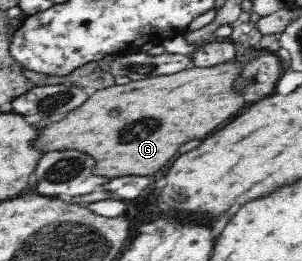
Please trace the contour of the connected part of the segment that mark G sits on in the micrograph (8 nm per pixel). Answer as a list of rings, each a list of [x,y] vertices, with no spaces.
[[[234,59],[216,67],[192,67],[174,75],[149,77],[146,81],[128,85],[114,84],[103,90],[90,92],[86,103],[78,111],[70,113],[64,121],[46,125],[34,145],[38,145],[38,149],[42,149],[44,153],[52,149],[78,149],[82,153],[90,153],[90,157],[96,159],[94,173],[102,177],[154,175],[176,155],[180,145],[192,139],[208,137],[218,125],[234,117],[246,105],[242,93],[234,89],[234,81],[242,73],[242,67],[244,63]]]

